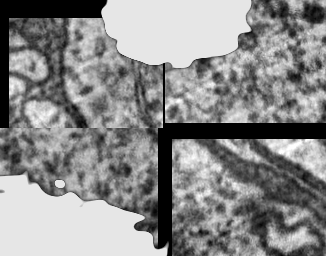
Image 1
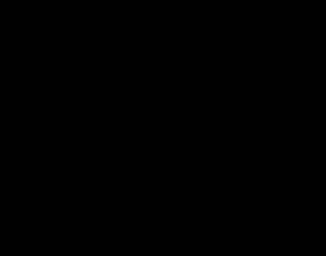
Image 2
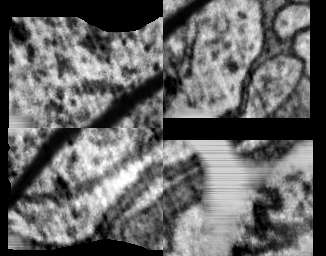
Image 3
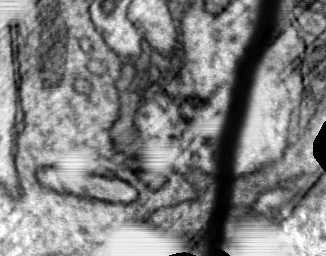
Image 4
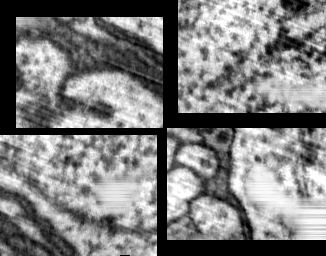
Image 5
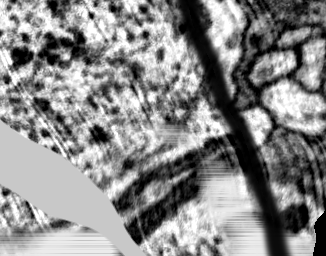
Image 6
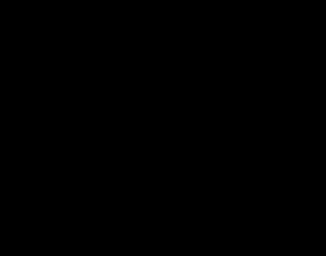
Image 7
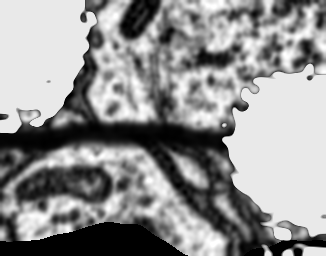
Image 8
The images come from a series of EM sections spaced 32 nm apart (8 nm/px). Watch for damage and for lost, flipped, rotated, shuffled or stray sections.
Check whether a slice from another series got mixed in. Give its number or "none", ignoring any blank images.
4

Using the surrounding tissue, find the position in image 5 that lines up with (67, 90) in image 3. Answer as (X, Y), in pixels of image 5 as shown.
(321, 49)

